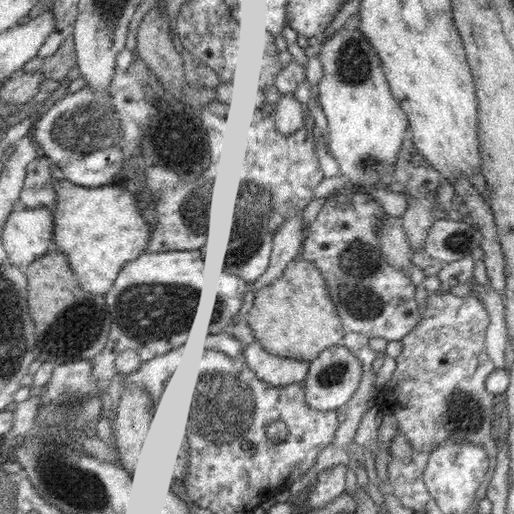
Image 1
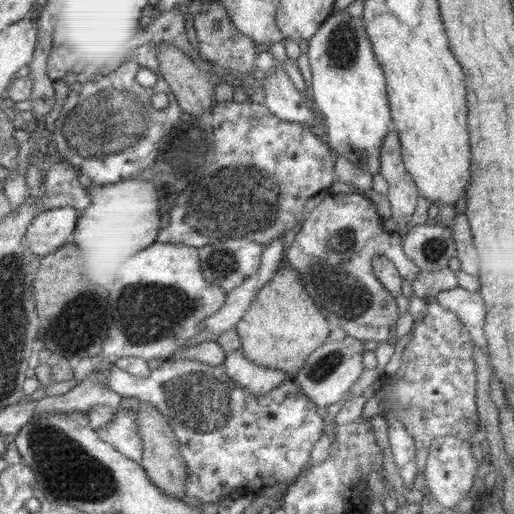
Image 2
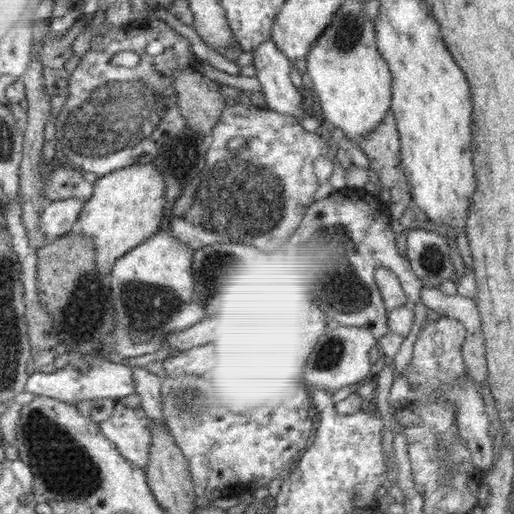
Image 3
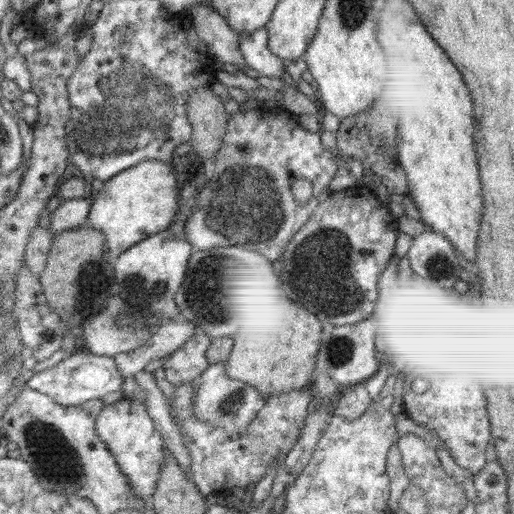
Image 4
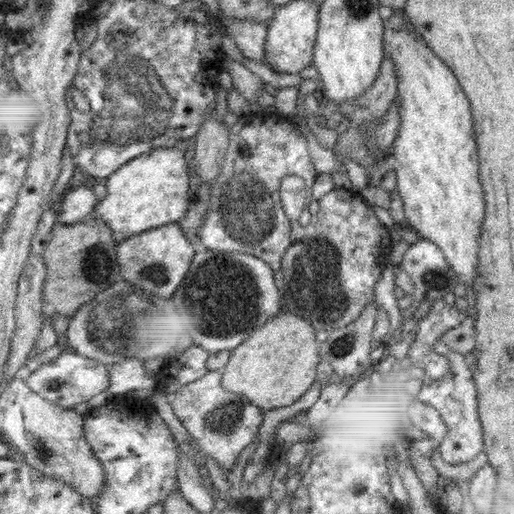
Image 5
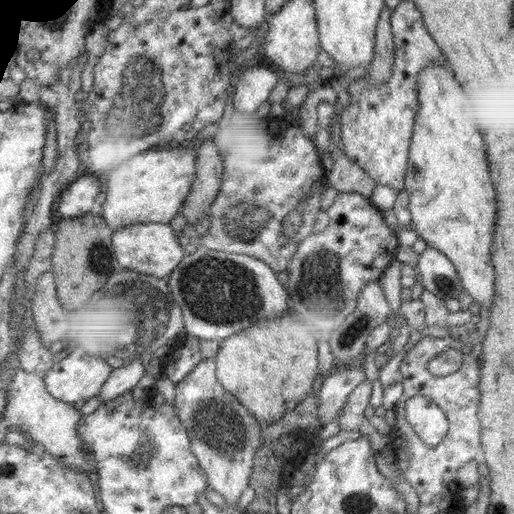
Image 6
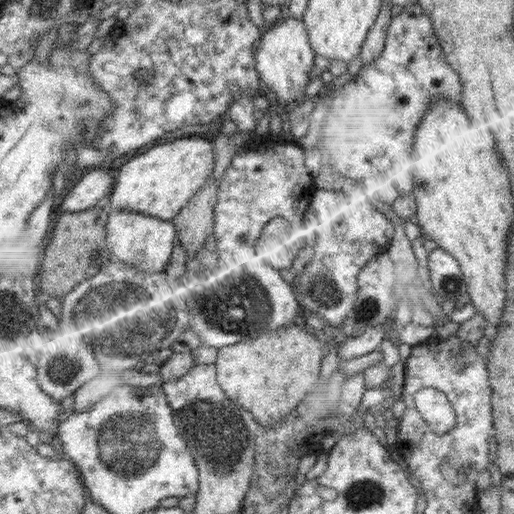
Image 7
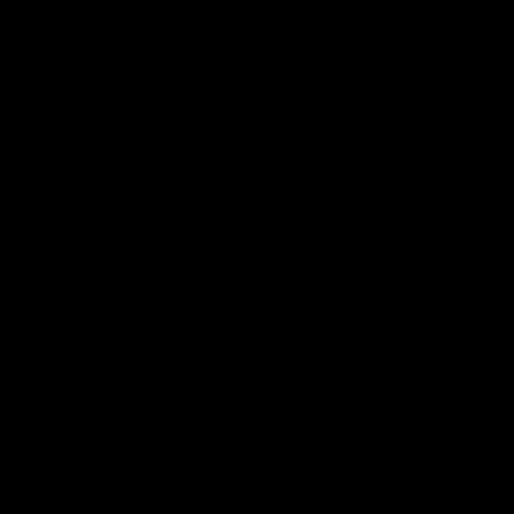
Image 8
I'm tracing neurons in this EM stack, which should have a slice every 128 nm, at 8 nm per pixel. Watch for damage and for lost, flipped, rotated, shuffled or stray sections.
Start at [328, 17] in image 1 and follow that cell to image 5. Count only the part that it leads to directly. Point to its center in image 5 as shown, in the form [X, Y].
[291, 35]

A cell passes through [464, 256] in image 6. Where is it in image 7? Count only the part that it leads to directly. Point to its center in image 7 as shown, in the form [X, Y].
[461, 187]

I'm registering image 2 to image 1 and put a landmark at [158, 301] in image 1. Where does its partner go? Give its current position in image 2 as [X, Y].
[157, 307]

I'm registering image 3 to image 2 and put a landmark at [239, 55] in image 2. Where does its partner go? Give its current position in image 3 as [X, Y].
[240, 57]

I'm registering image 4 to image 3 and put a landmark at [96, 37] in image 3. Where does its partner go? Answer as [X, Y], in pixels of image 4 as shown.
[96, 35]

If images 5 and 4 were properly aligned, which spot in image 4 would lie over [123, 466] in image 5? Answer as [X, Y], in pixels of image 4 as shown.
[123, 462]

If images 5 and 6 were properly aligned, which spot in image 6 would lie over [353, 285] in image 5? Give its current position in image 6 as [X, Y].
[360, 283]

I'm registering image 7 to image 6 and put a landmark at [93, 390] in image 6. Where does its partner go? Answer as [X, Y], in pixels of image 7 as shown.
[87, 385]

